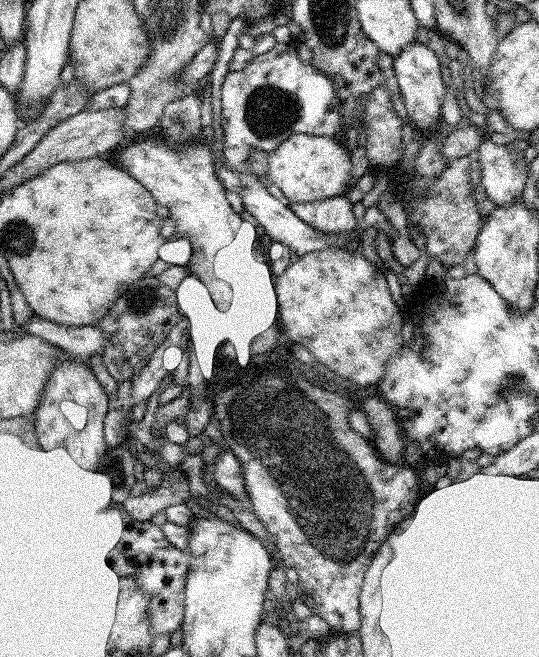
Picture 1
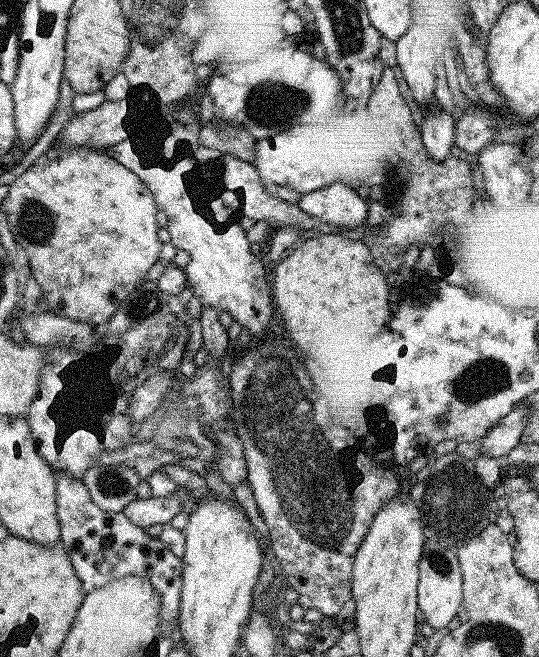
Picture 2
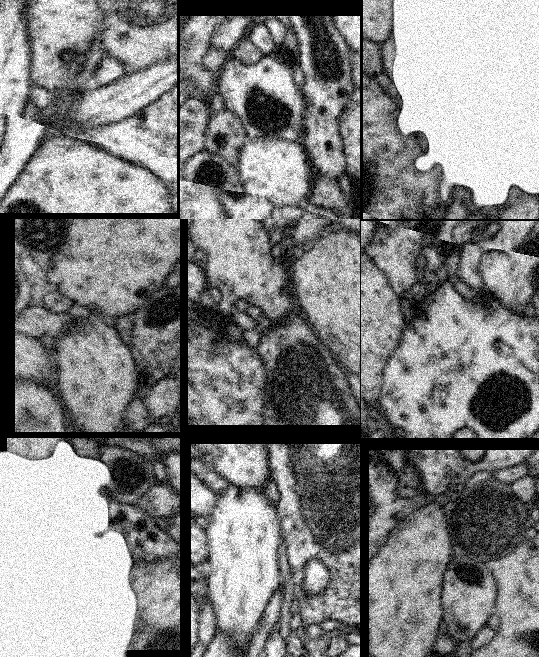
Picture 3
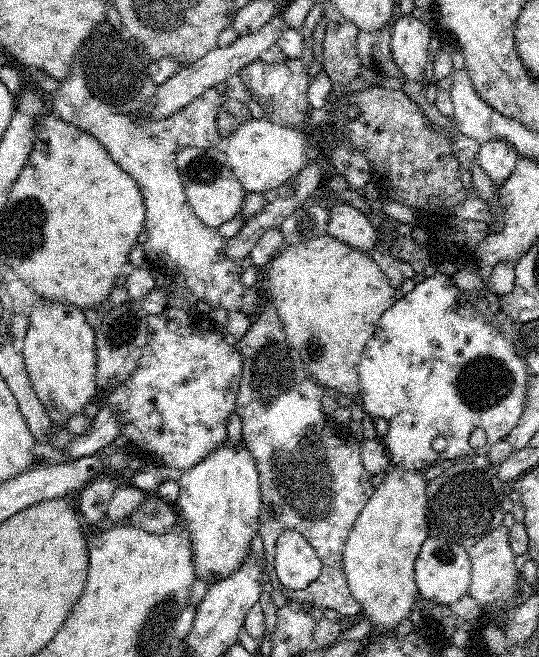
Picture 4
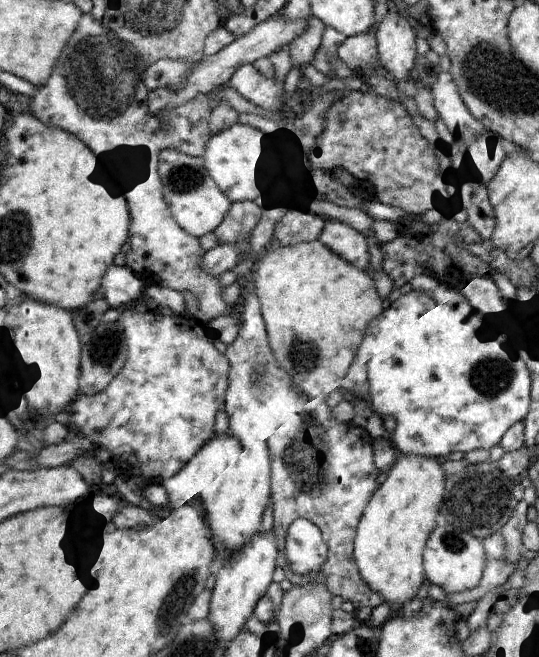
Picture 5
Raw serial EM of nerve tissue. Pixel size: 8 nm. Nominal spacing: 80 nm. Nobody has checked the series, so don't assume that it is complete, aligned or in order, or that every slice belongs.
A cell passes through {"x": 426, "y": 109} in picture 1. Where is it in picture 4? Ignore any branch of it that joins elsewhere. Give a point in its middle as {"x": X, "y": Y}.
{"x": 409, "y": 38}

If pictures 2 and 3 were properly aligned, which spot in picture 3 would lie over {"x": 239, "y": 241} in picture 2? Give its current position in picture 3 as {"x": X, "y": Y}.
{"x": 261, "y": 233}

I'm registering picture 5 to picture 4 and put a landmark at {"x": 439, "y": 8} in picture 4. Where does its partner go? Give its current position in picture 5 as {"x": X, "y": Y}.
{"x": 428, "y": 16}

